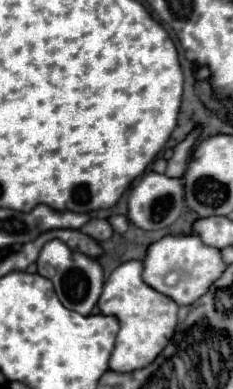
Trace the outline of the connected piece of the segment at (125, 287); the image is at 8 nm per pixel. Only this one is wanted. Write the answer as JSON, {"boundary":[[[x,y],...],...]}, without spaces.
{"boundary":[[[126,261],[116,267],[104,283],[104,291],[100,295],[100,313],[116,317],[120,323],[116,347],[110,357],[110,371],[130,373],[150,365],[160,355],[162,347],[166,347],[174,335],[178,305],[142,281],[142,261]]]}

